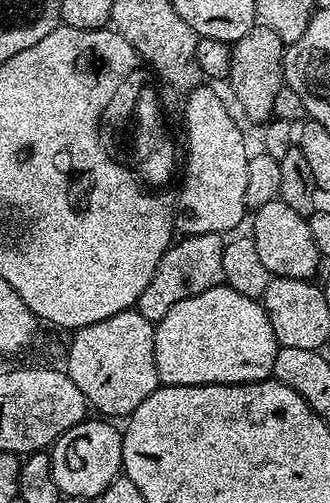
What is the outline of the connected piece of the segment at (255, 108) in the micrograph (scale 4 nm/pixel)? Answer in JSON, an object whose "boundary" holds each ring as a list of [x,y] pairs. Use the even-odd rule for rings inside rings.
{"boundary":[[[257,23],[242,38],[238,38],[232,45],[232,61],[230,62],[230,74],[228,80],[232,84],[232,92],[244,111],[248,120],[260,120],[267,122],[273,119],[274,97],[284,83],[284,53],[286,45],[274,30],[270,30],[265,24]]]}

